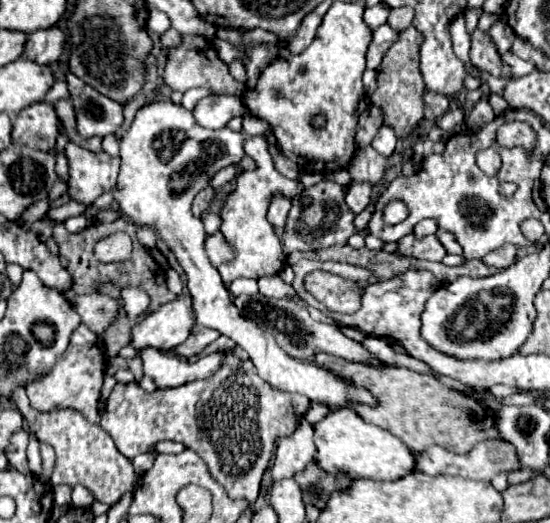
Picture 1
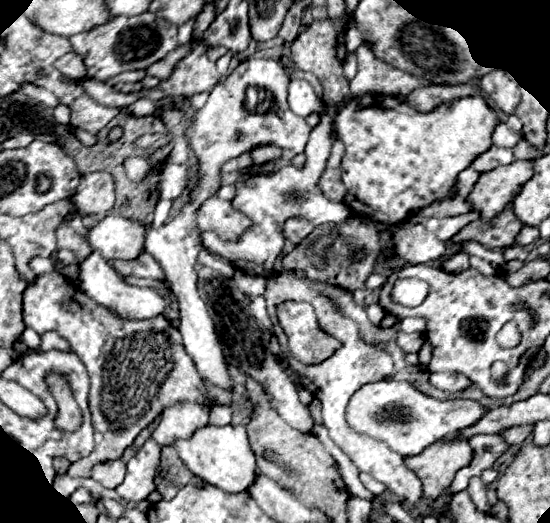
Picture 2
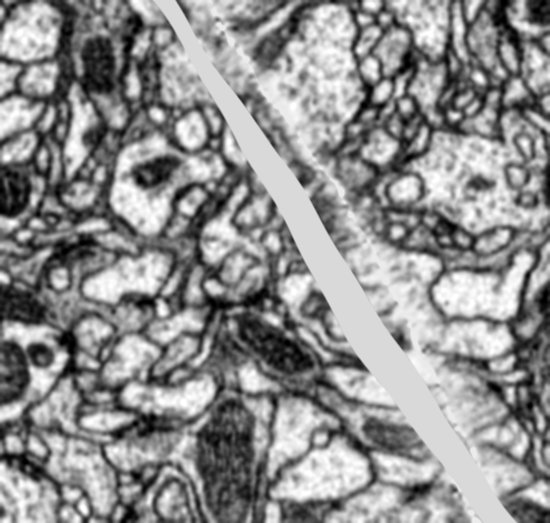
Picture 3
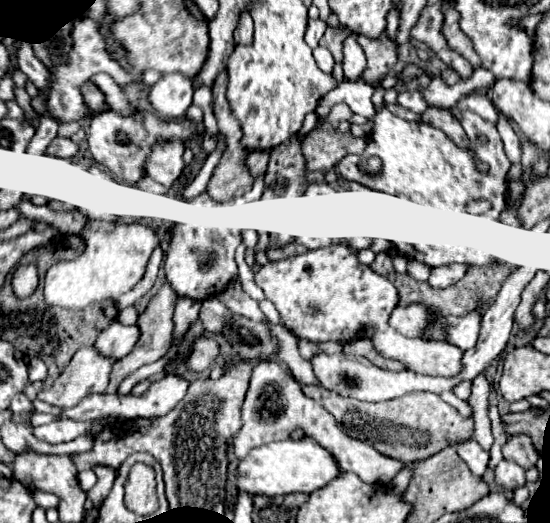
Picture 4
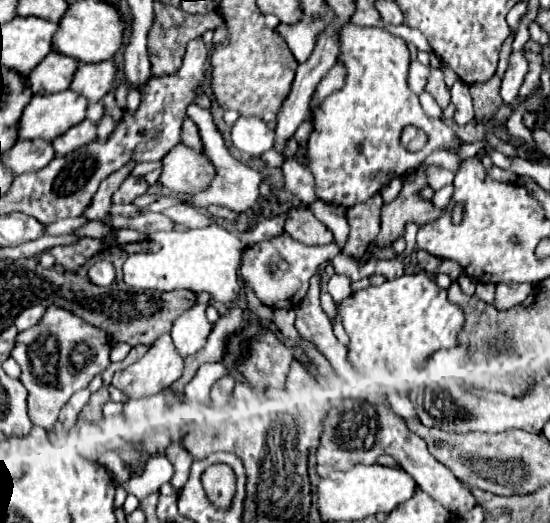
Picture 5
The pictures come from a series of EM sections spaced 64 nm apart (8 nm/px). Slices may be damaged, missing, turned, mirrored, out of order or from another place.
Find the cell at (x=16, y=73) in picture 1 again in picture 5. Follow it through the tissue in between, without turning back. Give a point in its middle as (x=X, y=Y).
(x=47, y=117)

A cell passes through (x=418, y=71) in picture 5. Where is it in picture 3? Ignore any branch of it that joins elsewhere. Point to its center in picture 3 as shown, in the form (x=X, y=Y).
(x=367, y=39)

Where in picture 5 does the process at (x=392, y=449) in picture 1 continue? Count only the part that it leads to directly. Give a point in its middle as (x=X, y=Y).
(x=351, y=496)

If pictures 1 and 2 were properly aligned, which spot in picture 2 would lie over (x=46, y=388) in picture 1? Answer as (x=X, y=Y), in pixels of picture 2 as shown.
(x=13, y=216)

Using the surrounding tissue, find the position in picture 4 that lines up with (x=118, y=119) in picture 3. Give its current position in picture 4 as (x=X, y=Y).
(x=87, y=88)

